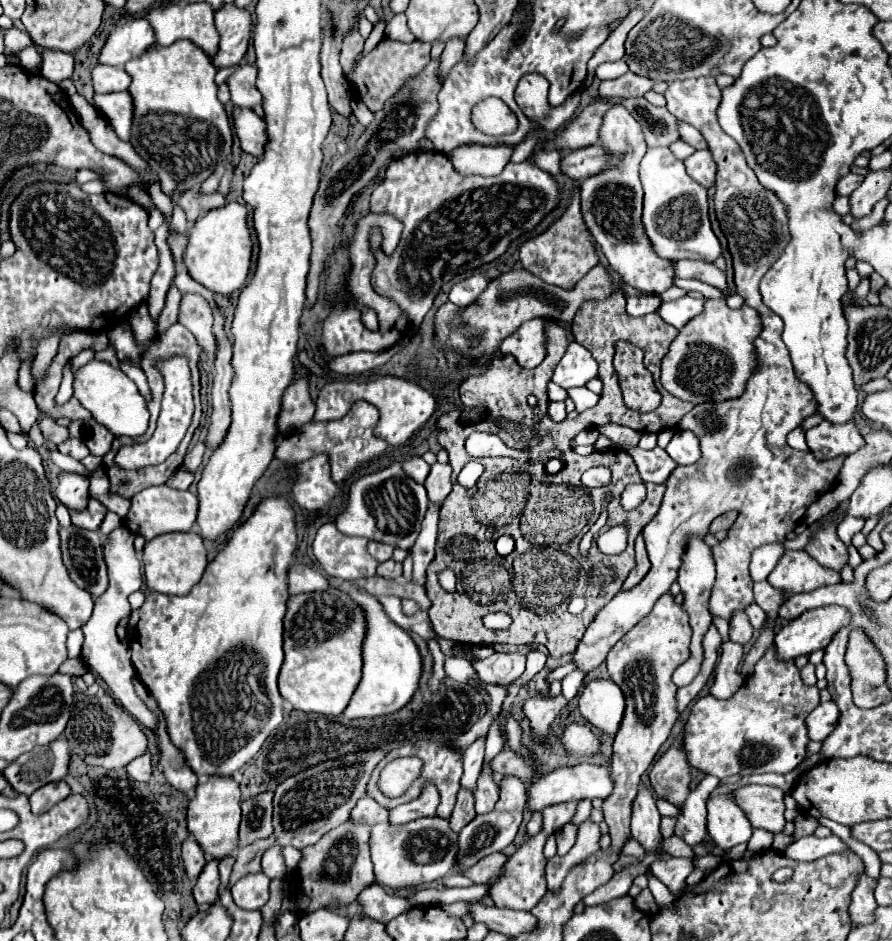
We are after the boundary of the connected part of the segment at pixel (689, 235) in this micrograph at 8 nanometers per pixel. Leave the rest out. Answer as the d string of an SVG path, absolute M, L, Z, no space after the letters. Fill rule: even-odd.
M648 148L640 162L640 182L644 188L644 228L658 256L668 260L706 260L722 256L722 246L708 220L706 188L686 174L686 166L672 158L668 148Z

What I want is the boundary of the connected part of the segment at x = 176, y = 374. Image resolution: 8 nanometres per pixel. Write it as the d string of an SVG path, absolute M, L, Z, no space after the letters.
M170 356L166 360L156 360L154 368L162 374L164 378L164 398L162 398L162 410L158 416L158 426L152 434L150 440L142 444L132 444L132 446L122 446L116 452L116 466L122 470L142 470L148 466L158 466L162 464L182 442L194 414L194 402L192 402L192 374L188 366L188 359L184 356Z

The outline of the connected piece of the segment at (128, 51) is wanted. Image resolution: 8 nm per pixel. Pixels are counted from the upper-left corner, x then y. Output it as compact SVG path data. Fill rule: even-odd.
M144 18L128 20L126 24L116 26L108 34L106 44L102 46L98 56L98 64L122 66L124 62L140 56L154 44L156 42L154 42L152 26Z

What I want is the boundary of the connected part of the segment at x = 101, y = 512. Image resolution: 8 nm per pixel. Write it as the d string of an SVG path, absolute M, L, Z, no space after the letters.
M90 498L86 510L80 510L80 512L70 510L70 516L72 516L72 524L76 528L84 528L84 530L96 532L100 528L100 524L102 524L106 512L108 512L108 508L102 502L98 502L96 498Z

